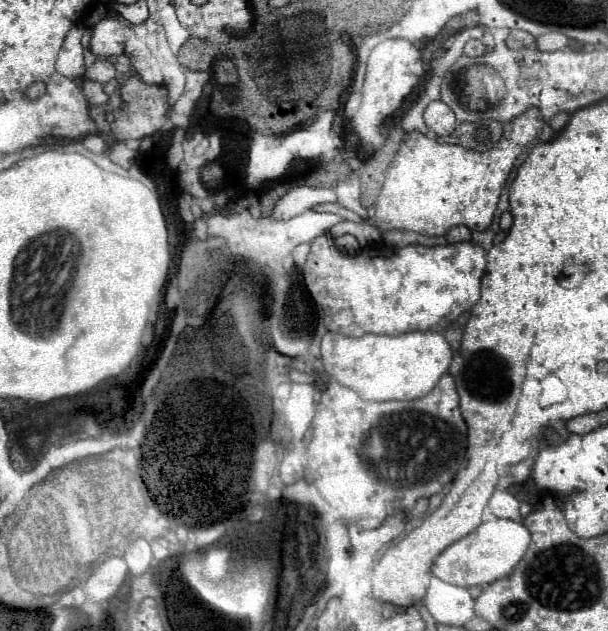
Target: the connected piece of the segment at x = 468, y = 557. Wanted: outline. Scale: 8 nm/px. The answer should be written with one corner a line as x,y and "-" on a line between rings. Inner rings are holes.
489,520
483,522
475,532
467,534
465,538
453,542
449,548
445,548
433,562
431,572
455,586
483,586
491,584
499,578
505,578
513,572
513,568
519,564
519,560
525,556
525,550
531,542
531,534
525,528
525,524
515,520

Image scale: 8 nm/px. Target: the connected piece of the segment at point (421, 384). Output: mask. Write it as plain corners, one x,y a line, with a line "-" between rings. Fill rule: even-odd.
327,332
321,342
325,372
339,384
355,390
365,400
415,400
427,396
449,370
453,350
439,332
405,332
397,336
365,334
349,338

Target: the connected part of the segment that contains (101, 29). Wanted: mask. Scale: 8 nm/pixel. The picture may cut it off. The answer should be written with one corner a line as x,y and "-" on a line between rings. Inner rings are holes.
105,18
97,26
93,26
91,38
91,52
97,56
119,56
123,54
123,40
121,40
121,20
119,18

